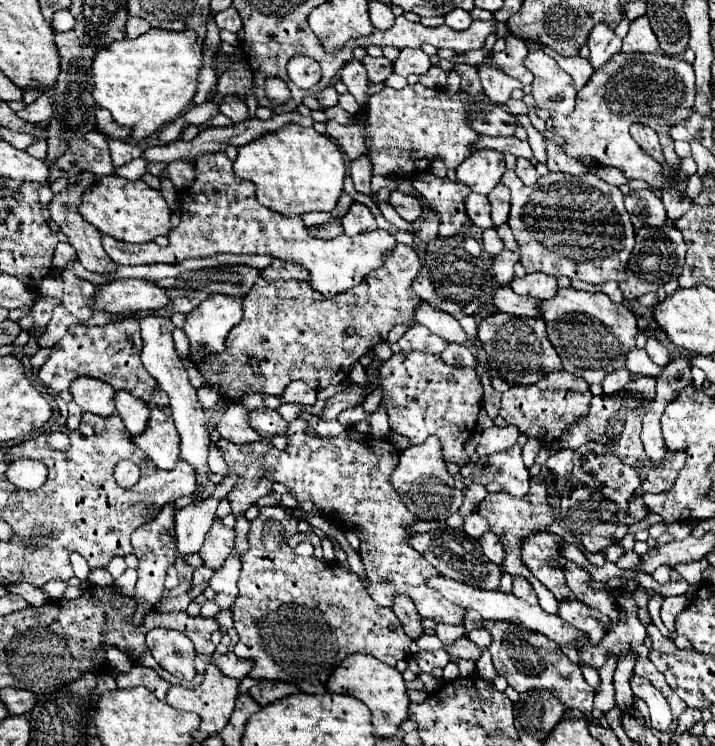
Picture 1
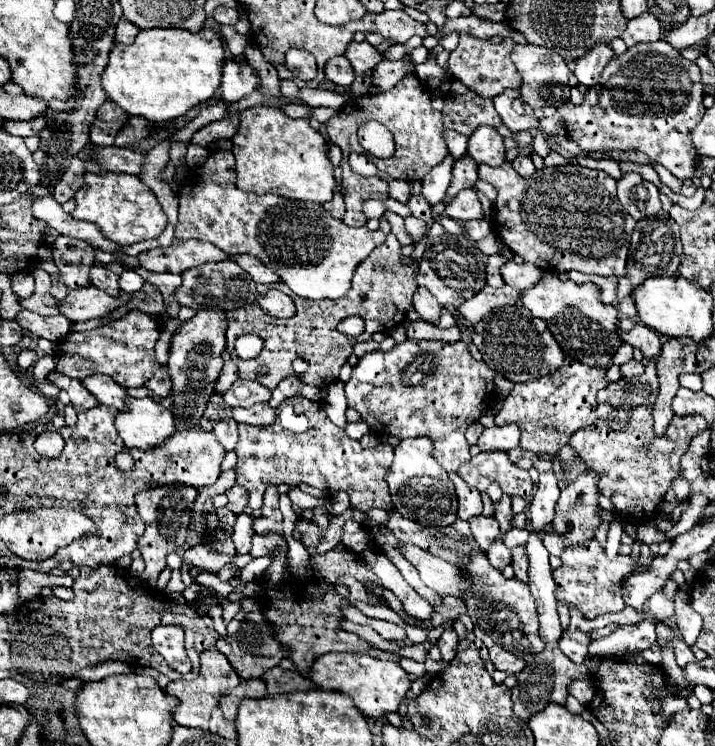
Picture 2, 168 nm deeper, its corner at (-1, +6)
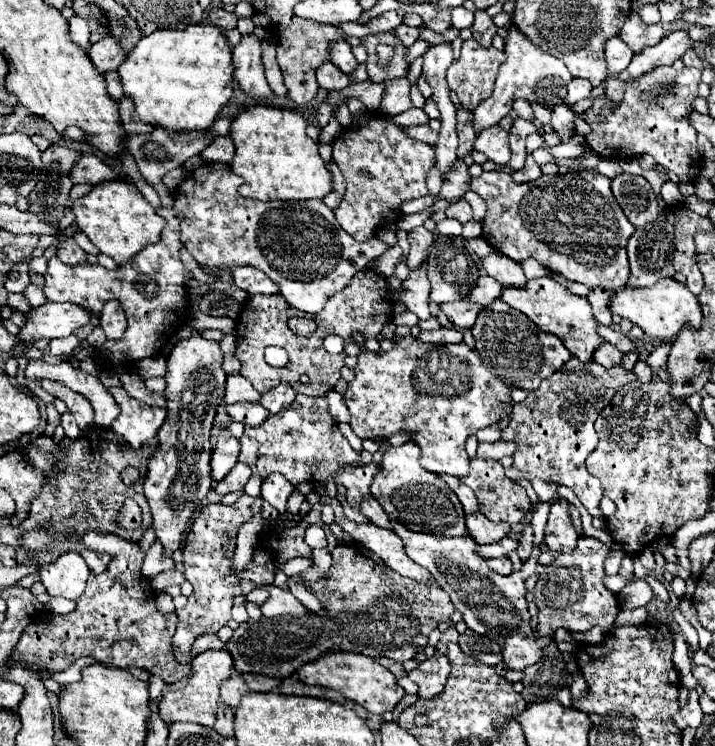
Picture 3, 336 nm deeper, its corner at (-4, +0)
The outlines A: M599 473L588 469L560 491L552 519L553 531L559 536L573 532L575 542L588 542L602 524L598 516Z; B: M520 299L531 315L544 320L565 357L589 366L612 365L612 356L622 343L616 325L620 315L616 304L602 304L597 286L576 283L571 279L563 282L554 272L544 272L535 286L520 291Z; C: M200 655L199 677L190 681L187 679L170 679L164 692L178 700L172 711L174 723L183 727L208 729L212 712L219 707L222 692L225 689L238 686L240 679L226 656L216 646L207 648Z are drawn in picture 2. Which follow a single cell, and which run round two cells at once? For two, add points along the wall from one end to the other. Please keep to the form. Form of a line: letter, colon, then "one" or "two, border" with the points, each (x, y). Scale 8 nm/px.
A: one
B: one
C: one

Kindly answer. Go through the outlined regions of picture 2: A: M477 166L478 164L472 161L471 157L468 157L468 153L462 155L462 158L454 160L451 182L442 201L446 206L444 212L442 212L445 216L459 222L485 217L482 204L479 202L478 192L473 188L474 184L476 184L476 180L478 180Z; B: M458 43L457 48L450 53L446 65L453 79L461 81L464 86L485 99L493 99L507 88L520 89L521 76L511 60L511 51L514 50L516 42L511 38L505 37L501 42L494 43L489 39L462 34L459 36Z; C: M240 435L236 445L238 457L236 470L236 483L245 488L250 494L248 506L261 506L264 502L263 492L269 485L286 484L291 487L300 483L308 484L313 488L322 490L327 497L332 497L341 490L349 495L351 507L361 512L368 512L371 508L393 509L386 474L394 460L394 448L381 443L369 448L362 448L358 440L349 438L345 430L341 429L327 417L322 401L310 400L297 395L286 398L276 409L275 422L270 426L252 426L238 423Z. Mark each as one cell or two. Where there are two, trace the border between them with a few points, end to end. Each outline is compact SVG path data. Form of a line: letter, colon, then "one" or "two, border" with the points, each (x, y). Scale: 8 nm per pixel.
A: two, border (472, 188), (469, 187), (461, 190), (445, 205)
B: one
C: one

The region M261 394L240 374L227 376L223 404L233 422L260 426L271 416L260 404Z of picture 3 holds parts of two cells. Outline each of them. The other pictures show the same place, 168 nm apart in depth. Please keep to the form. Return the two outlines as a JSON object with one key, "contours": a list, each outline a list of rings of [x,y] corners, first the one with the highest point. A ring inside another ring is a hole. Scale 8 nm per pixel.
{"contours":[[[[240,374],[227,376],[223,404],[226,406],[238,402],[260,404],[260,400],[261,394],[255,391],[246,378]]],[[[238,402],[227,405],[226,408],[233,422],[241,422],[249,426],[260,426],[271,416],[270,412],[261,404]]]]}

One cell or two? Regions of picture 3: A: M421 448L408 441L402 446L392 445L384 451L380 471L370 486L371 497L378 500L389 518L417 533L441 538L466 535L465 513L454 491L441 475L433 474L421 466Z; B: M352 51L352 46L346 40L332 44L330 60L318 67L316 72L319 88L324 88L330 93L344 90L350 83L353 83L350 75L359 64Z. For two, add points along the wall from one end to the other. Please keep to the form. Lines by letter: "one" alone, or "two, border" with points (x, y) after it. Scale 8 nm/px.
A: one
B: two, border (328, 61), (332, 61), (343, 71), (350, 74)

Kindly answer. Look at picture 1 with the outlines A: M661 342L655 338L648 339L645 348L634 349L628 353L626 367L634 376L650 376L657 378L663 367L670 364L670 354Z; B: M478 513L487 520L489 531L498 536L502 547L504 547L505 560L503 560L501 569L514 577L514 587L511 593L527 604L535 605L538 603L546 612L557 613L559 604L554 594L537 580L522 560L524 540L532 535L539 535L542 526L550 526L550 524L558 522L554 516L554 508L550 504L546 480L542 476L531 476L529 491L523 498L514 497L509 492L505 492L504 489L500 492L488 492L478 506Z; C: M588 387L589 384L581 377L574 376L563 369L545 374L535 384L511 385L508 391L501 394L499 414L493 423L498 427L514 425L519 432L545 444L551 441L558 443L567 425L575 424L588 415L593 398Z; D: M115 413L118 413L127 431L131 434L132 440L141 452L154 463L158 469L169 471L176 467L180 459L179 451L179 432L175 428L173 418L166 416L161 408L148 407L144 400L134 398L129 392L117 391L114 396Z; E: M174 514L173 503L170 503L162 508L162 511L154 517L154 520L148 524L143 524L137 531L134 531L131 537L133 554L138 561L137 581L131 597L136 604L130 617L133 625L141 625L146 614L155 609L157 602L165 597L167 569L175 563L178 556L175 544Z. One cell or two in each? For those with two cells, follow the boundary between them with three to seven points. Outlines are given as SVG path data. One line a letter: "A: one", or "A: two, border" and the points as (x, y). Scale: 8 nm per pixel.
A: two, border (643, 350), (652, 360), (662, 367)
B: two, border (514, 577), (521, 576), (529, 583), (535, 592), (538, 602)
C: one
D: two, border (151, 409), (144, 429), (133, 436)
E: one

